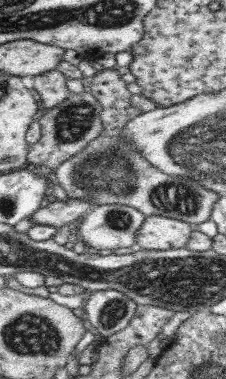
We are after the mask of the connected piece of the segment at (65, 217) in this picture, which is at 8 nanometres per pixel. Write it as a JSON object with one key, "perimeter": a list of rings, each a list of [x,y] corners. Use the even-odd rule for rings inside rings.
{"perimeter":[[[66,198],[65,200],[59,201],[55,200],[54,202],[49,202],[45,207],[37,208],[37,211],[34,211],[31,214],[31,221],[32,224],[39,224],[39,225],[48,225],[54,228],[63,227],[63,225],[68,223],[77,223],[77,217],[81,217],[84,211],[87,211],[89,207],[91,207],[89,200],[82,200],[82,199],[73,199],[73,198]]]}

